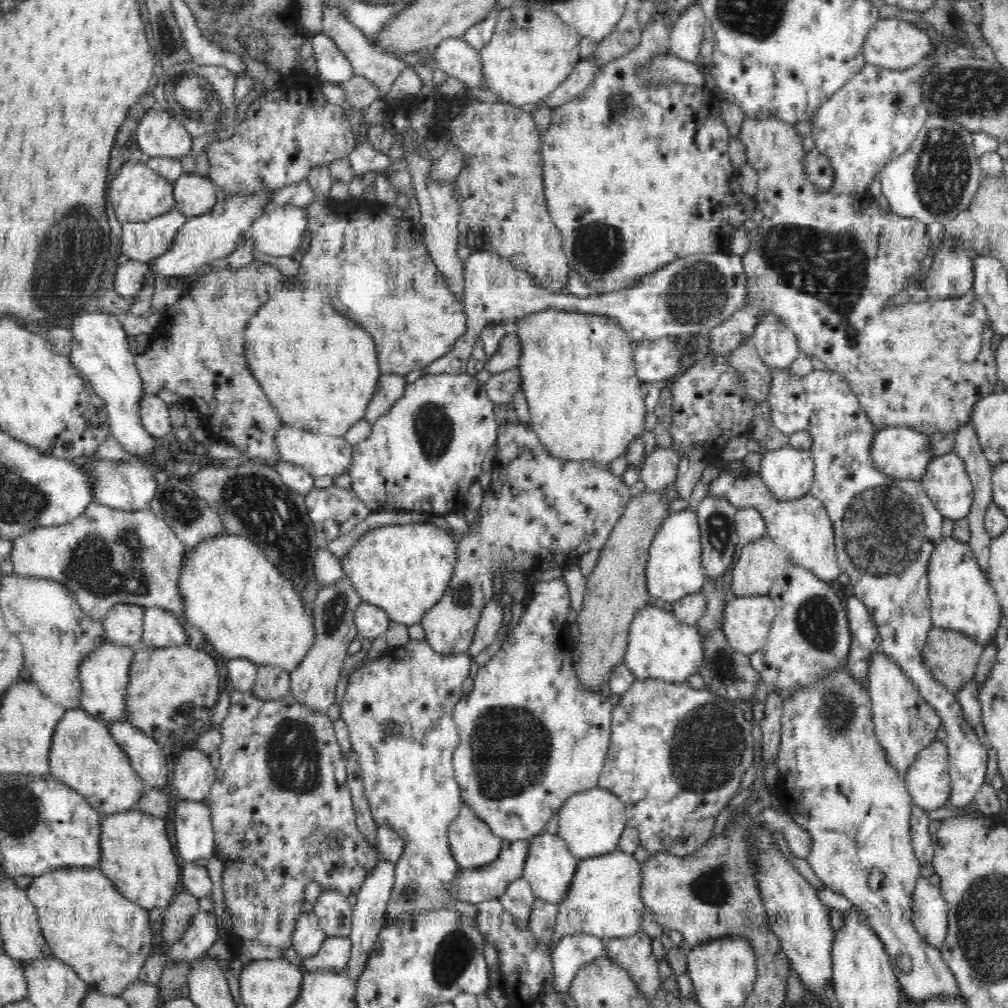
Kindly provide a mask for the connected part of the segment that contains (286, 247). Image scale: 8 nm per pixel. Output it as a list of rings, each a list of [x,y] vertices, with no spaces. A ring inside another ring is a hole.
[[[268,204],[247,236],[253,240],[255,251],[272,257],[290,257],[300,247],[307,228],[304,207]]]

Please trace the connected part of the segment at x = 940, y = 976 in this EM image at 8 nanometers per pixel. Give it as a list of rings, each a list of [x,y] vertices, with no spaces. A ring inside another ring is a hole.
[[[845,667],[830,671],[817,683],[802,687],[802,690],[800,687],[794,690],[784,702],[781,745],[775,762],[779,783],[772,793],[785,808],[784,812],[813,839],[807,859],[823,886],[853,902],[882,941],[901,990],[911,1002],[924,1002],[932,997],[962,997],[956,977],[943,961],[939,949],[928,944],[913,925],[913,890],[921,877],[921,866],[912,848],[909,821],[914,804],[905,774],[890,765],[876,739],[871,714],[871,701],[865,685],[856,681]],[[873,870],[880,870],[886,876],[880,892],[872,892],[866,884]]]

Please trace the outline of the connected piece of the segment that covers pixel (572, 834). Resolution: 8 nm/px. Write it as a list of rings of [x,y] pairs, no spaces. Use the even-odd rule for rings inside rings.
[[[594,787],[572,796],[557,812],[560,829],[557,833],[570,852],[579,859],[608,854],[616,850],[621,835],[628,826],[625,815],[625,804],[609,790]]]

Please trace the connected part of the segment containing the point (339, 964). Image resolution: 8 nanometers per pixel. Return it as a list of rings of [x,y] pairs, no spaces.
[[[328,937],[320,950],[313,956],[301,960],[301,970],[306,973],[324,971],[345,971],[351,956],[349,937]]]

